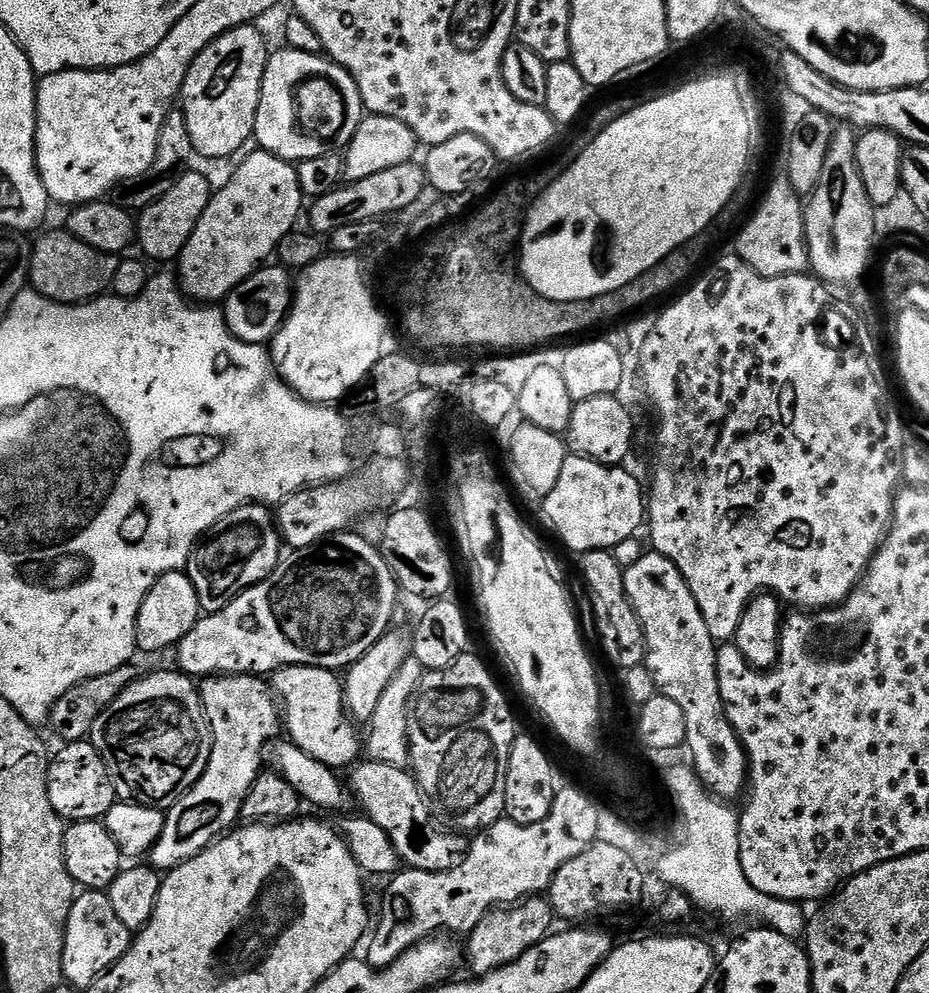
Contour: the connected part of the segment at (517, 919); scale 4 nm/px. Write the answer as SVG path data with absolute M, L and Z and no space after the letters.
M528 898L515 906L497 906L486 913L467 937L468 944L466 940L466 964L469 969L472 967L473 977L485 976L517 960L553 931L552 920L552 905L544 898Z

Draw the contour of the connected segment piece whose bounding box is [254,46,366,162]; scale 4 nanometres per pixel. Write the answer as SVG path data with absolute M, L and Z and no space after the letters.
M281 47L281 52L273 51L268 58L268 65L262 74L262 90L258 98L258 114L256 115L256 130L254 140L263 151L274 154L278 158L289 162L299 162L318 158L329 152L330 148L322 142L310 138L305 140L304 137L296 133L293 128L292 114L292 88L300 76L312 72L321 72L325 75L334 75L339 80L340 88L343 89L344 99L347 100L348 112L350 113L349 121L344 127L341 145L348 145L352 141L352 135L358 130L358 126L363 122L366 115L362 94L358 94L358 86L354 78L340 64L333 64L331 59L314 52L303 52L300 48Z

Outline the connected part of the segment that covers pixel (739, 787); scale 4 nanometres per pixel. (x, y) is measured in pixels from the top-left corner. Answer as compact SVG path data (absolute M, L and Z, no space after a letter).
M655 550L645 551L629 568L624 569L624 585L644 631L646 665L656 683L656 691L659 695L670 698L670 702L678 702L678 706L682 706L682 714L686 714L686 749L692 755L691 767L713 796L732 802L739 792L741 795L745 791L748 784L748 756L740 745L736 731L730 726L724 709L716 669L718 644L702 618L698 602L682 578L678 566L674 566L670 558Z

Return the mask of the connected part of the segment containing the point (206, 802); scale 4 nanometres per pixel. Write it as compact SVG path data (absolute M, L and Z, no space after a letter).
M210 676L201 679L198 687L204 713L212 728L210 762L197 784L174 807L167 809L162 838L158 838L150 853L151 867L157 870L177 868L182 862L194 858L199 852L215 844L240 820L242 806L254 782L262 775L260 763L263 762L264 756L266 760L268 740L275 741L275 736L282 732L282 712L267 679L258 676Z

